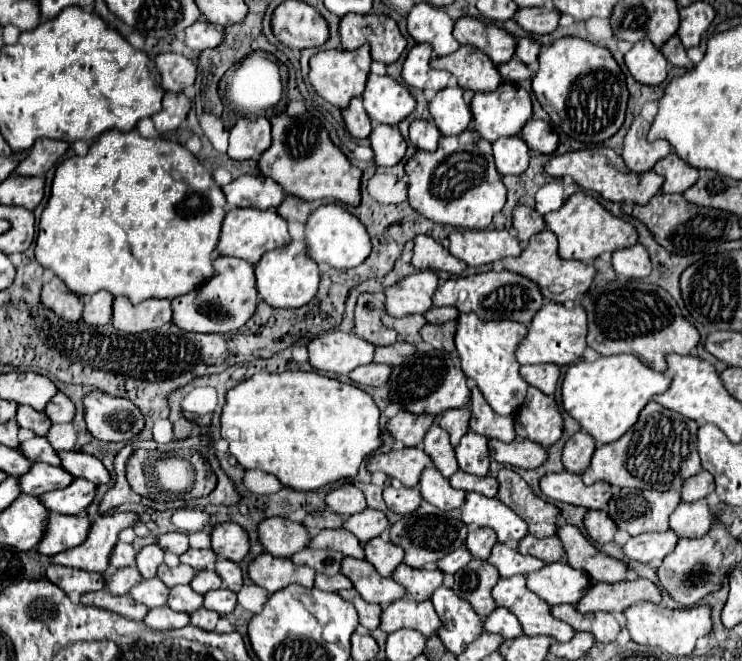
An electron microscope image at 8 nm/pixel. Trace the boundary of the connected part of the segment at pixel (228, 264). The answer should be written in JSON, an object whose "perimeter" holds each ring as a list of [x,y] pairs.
{"perimeter":[[[217,256],[215,262],[215,274],[209,282],[193,290],[193,294],[177,296],[171,300],[173,308],[173,324],[181,330],[189,332],[235,332],[239,330],[255,312],[257,306],[257,290],[255,290],[255,274],[253,266],[239,258],[229,256]]]}

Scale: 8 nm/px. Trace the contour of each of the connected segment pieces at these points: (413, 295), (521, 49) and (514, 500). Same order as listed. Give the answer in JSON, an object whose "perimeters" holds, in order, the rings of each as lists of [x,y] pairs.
{"perimeters":[[[[433,270],[415,272],[385,290],[385,308],[391,316],[425,314],[433,308],[433,294],[439,288],[439,276]]],[[[527,34],[527,36],[523,36],[523,38],[517,42],[517,52],[515,52],[515,56],[517,56],[523,64],[529,66],[529,64],[537,62],[539,50],[541,50],[541,44],[539,44],[531,34]]],[[[501,468],[497,480],[499,500],[513,508],[513,512],[519,514],[529,524],[529,534],[537,538],[547,538],[557,532],[555,522],[557,516],[561,516],[561,510],[555,504],[535,496],[529,484],[511,468]]]]}

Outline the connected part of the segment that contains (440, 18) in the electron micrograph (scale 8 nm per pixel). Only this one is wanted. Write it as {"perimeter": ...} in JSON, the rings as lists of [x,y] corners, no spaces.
{"perimeter":[[[421,2],[407,14],[407,32],[419,44],[431,44],[435,56],[453,54],[459,44],[453,38],[453,20],[439,8]]]}

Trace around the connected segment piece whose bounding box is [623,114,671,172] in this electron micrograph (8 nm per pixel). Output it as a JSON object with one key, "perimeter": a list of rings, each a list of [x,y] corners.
{"perimeter":[[[637,114],[633,118],[631,128],[627,130],[625,144],[623,144],[623,160],[629,166],[629,170],[633,170],[633,172],[651,170],[657,160],[665,158],[671,152],[669,142],[665,142],[665,140],[649,142],[647,140],[649,126],[651,124],[641,114]]]}

